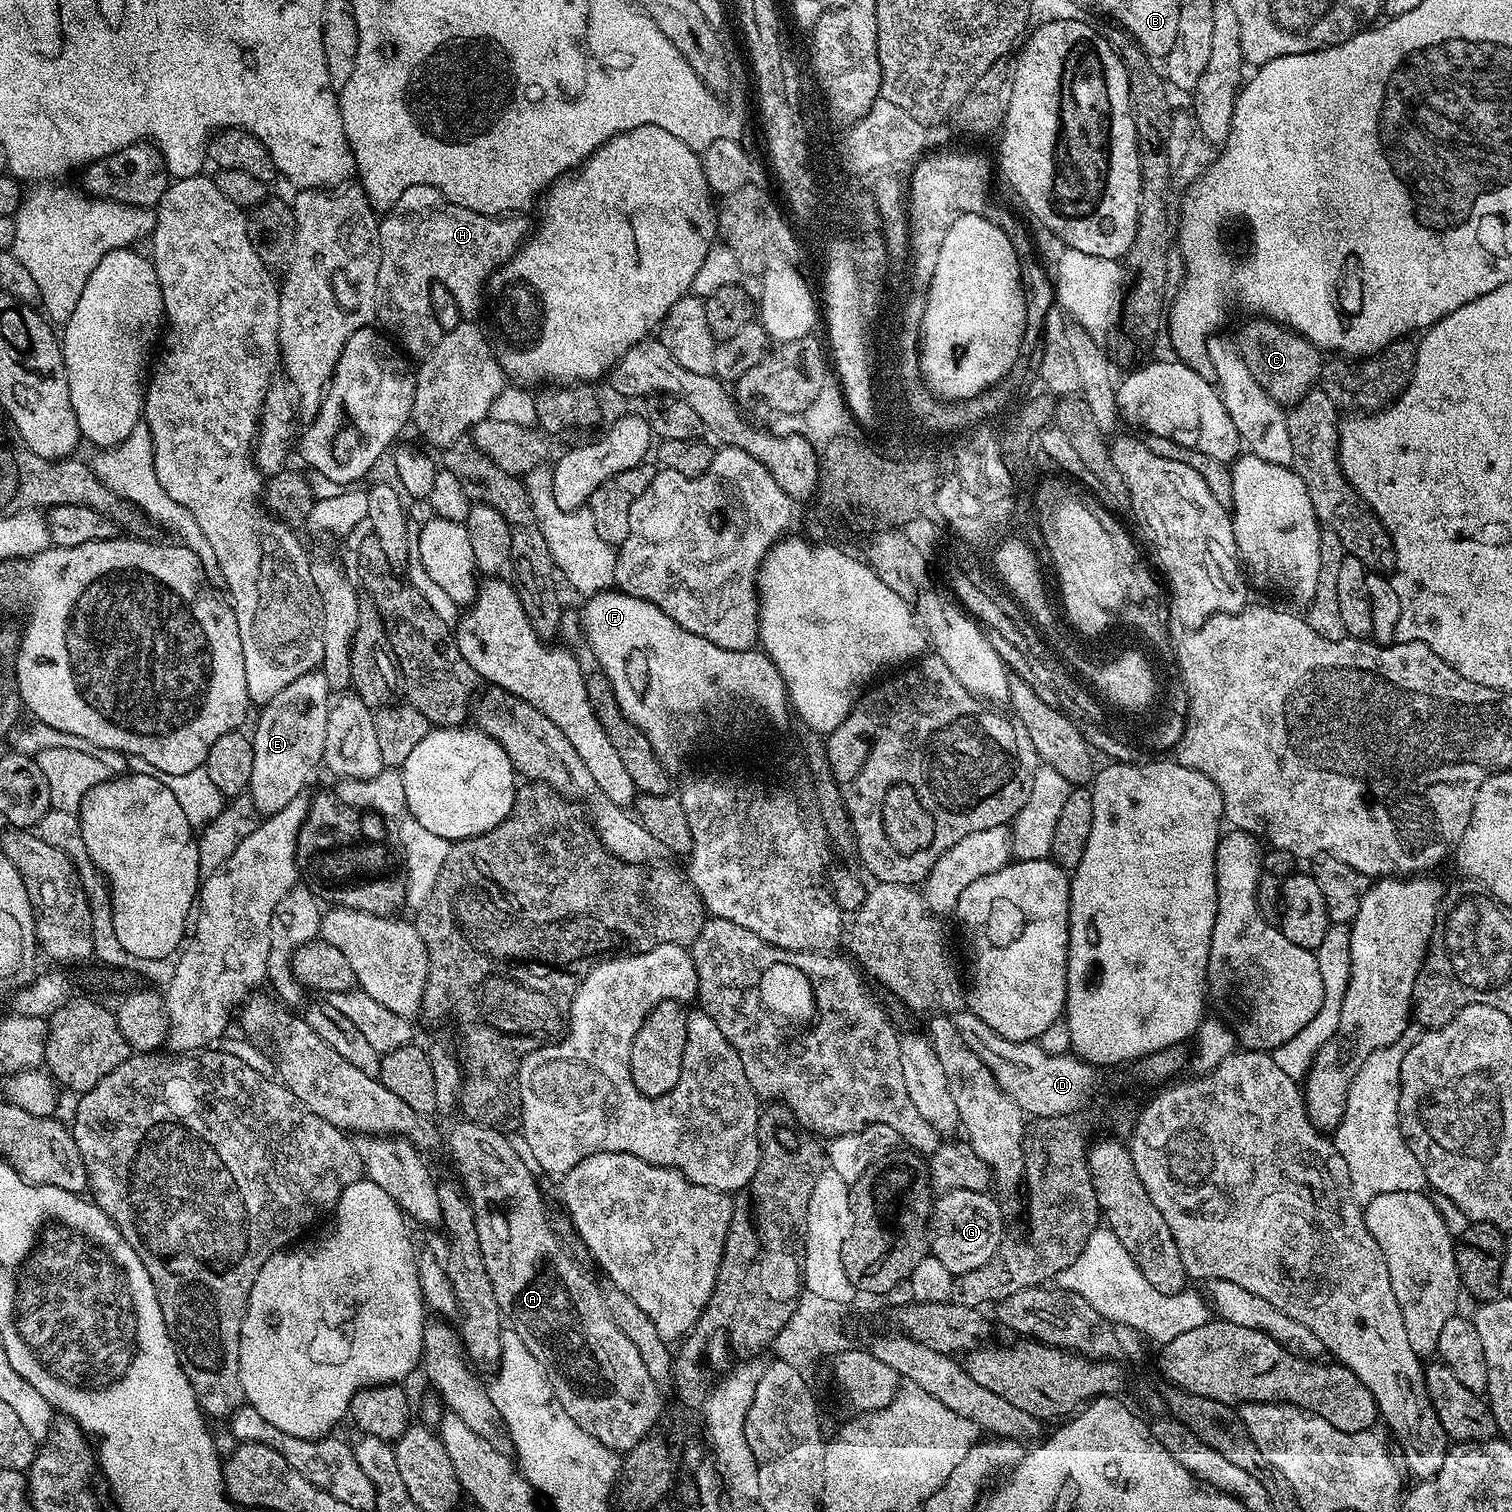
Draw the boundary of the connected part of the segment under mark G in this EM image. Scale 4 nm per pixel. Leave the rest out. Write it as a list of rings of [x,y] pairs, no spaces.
[[[950,1190],[939,1193],[935,1197],[930,1221],[930,1252],[952,1272],[954,1277],[966,1274],[970,1270],[978,1270],[978,1266],[990,1262],[990,1258],[996,1255],[1005,1243],[1004,1216],[1000,1213],[999,1206],[990,1197],[988,1192],[974,1190]]]

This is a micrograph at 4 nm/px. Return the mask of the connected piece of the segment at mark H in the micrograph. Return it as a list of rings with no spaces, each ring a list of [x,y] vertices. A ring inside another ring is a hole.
[[[410,186],[389,208],[380,220],[379,226],[379,266],[382,267],[382,282],[398,284],[402,276],[410,274],[412,264],[432,266],[432,272],[441,275],[439,283],[444,284],[458,303],[461,319],[473,321],[482,304],[482,290],[495,270],[508,263],[525,243],[532,230],[532,222],[525,213],[505,213],[503,216],[484,216],[464,206],[450,202],[436,187]]]

